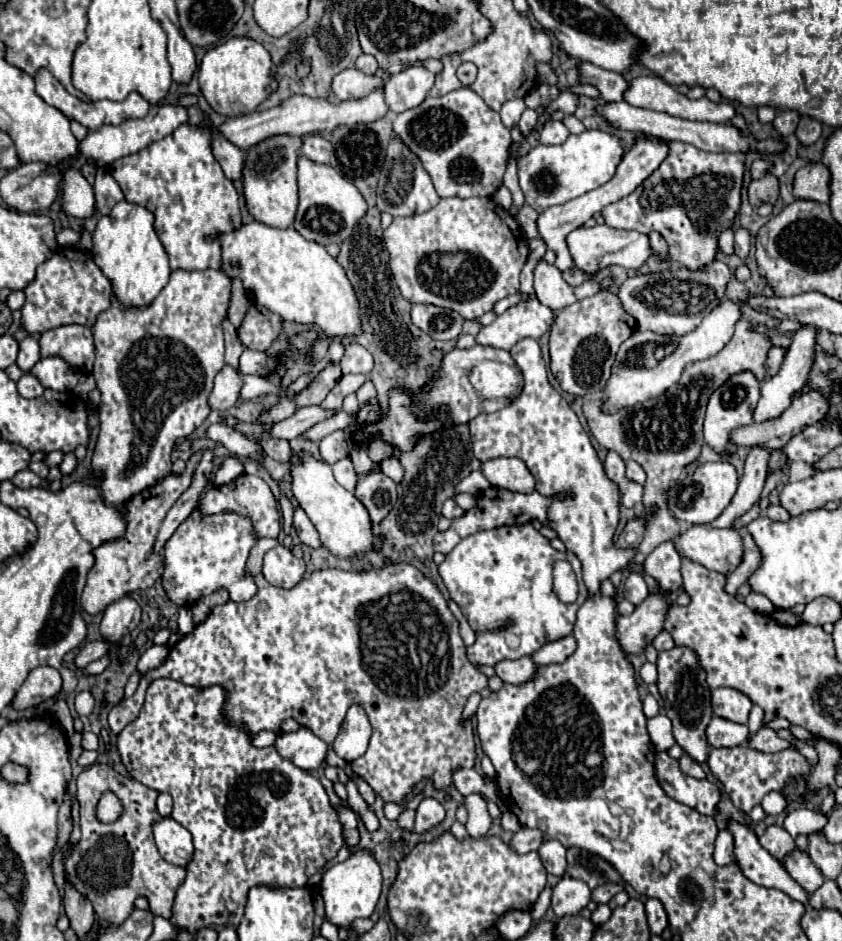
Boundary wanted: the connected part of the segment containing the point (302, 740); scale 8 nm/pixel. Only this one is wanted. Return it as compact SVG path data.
M300 727L296 733L278 735L274 747L280 753L280 757L292 761L296 767L304 771L318 769L324 763L328 751L328 745L306 727Z

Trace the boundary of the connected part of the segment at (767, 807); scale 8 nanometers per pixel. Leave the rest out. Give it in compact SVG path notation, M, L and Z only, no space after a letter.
M772 791L772 793L768 793L762 799L762 809L768 815L780 815L786 807L788 807L788 797L782 795L782 793L778 793L778 791Z

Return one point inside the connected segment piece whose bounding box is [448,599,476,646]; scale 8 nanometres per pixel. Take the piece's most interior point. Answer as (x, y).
(466, 632)

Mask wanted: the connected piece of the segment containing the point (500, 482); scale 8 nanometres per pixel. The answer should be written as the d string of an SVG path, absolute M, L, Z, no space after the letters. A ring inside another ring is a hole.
M496 457L482 463L482 475L492 487L528 493L534 491L534 479L528 475L528 467L518 457Z

